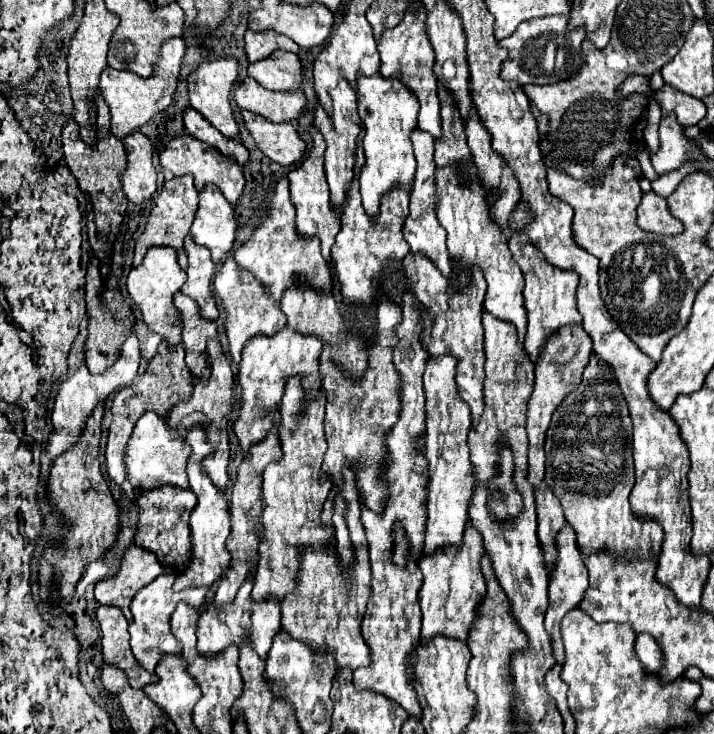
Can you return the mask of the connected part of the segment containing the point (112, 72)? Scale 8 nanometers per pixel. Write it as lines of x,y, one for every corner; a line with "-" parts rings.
169,39
161,47
161,59
159,59
159,65
157,65
157,71
155,71
153,77
143,79
137,73
117,71
113,67
107,67
101,73
99,93
105,99
105,103
109,105
109,111
111,111
111,133
117,139
125,139
129,133
133,133
139,127
143,127
147,121
151,121
157,113
165,111
173,103
183,55
185,55
183,39

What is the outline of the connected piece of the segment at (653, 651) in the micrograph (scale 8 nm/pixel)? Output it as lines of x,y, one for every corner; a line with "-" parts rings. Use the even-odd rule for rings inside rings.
637,635
635,655
639,663
643,665
643,671
649,675
657,673
657,667
661,667
661,651
657,651
657,643
653,643
649,635

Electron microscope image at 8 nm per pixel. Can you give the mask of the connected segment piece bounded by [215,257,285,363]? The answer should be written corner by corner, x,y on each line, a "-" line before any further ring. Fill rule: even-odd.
229,257
221,265
221,269
217,271
215,297
217,297
219,305
227,313
227,317
225,317
225,333
227,333
227,339
229,339
229,357
235,363
241,361
241,351
247,345
249,339
253,339
257,335
271,337
271,335
279,333
285,327
285,315
281,315
279,305
269,299
269,295
261,287
261,283
253,283
253,279
249,279
249,275
245,275
245,271
241,271
237,267
233,257

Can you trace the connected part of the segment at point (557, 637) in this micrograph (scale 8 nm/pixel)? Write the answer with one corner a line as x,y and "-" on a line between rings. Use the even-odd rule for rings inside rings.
565,523
557,537
555,537
555,545
557,545
557,559
553,563
553,571
549,575
549,607
545,613
545,631
551,637
551,649
553,649
553,657
557,663
565,661
563,655
563,643
561,643
561,633
559,633
559,623
563,619
563,615
567,611
571,611
579,599
583,599
583,593
587,589
587,567
583,563
583,555
577,547
577,539
575,539
575,531
569,523

